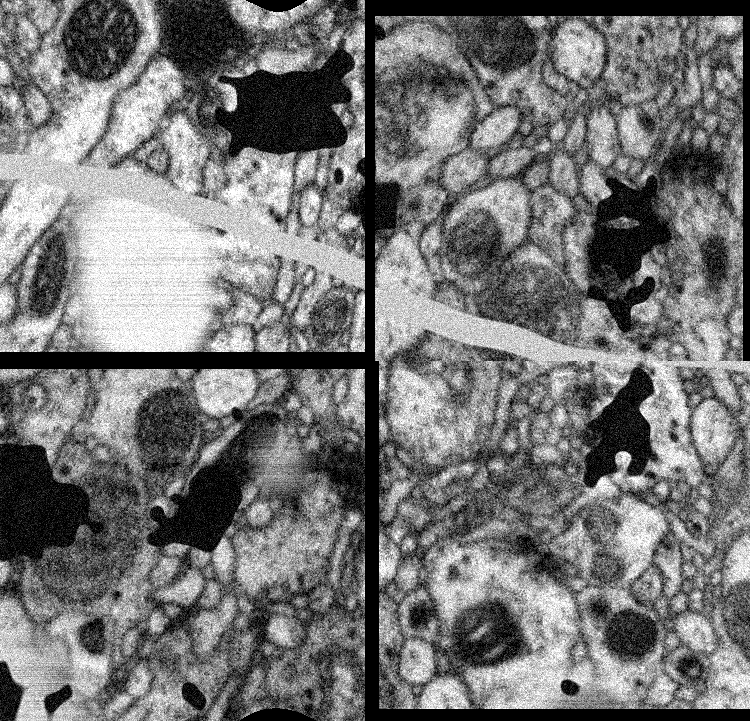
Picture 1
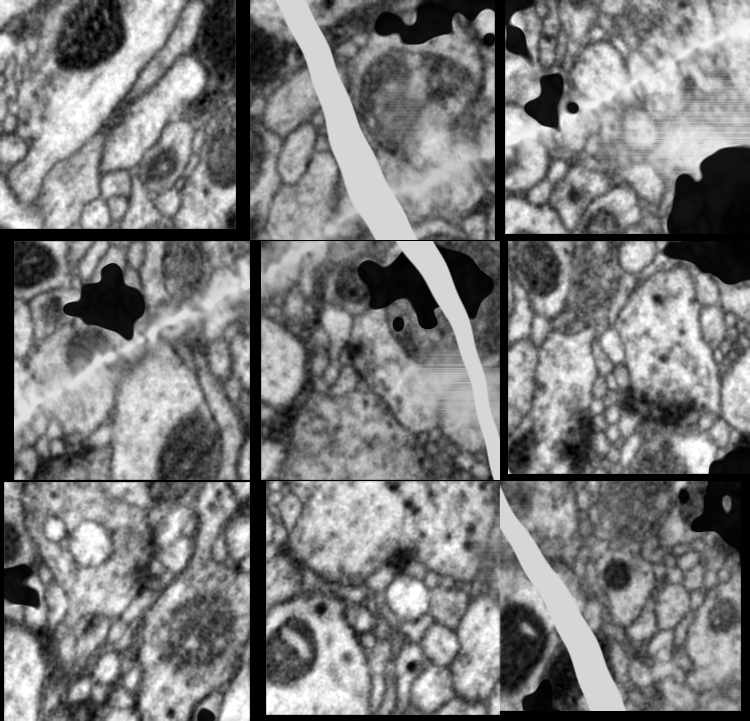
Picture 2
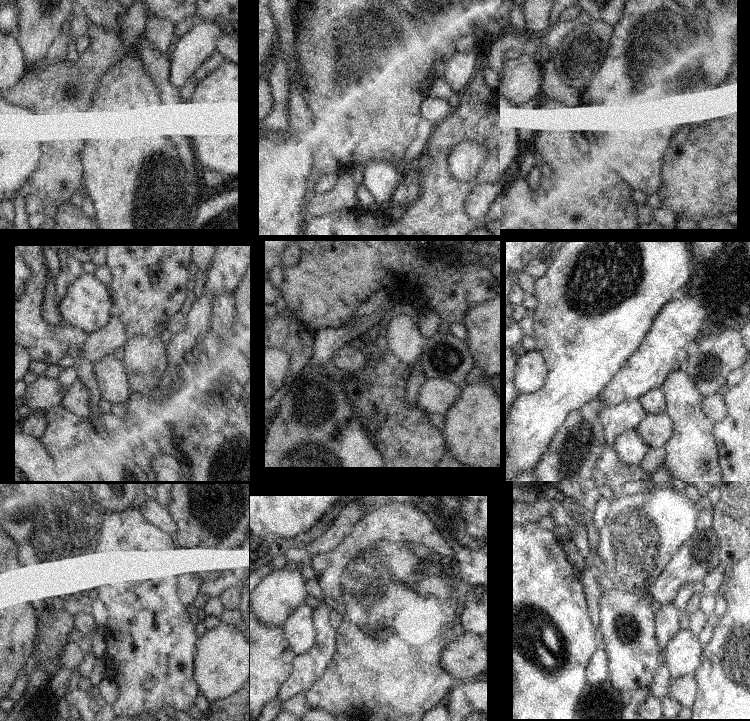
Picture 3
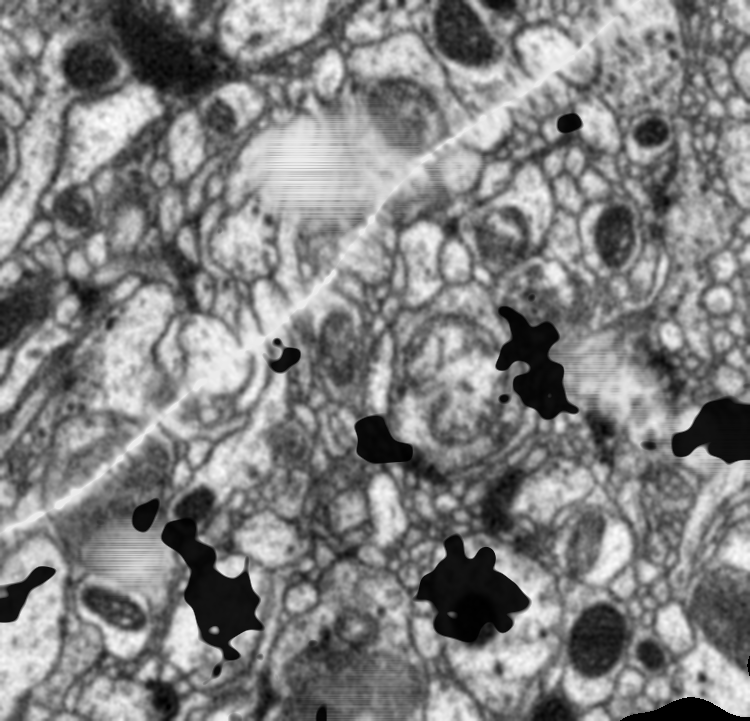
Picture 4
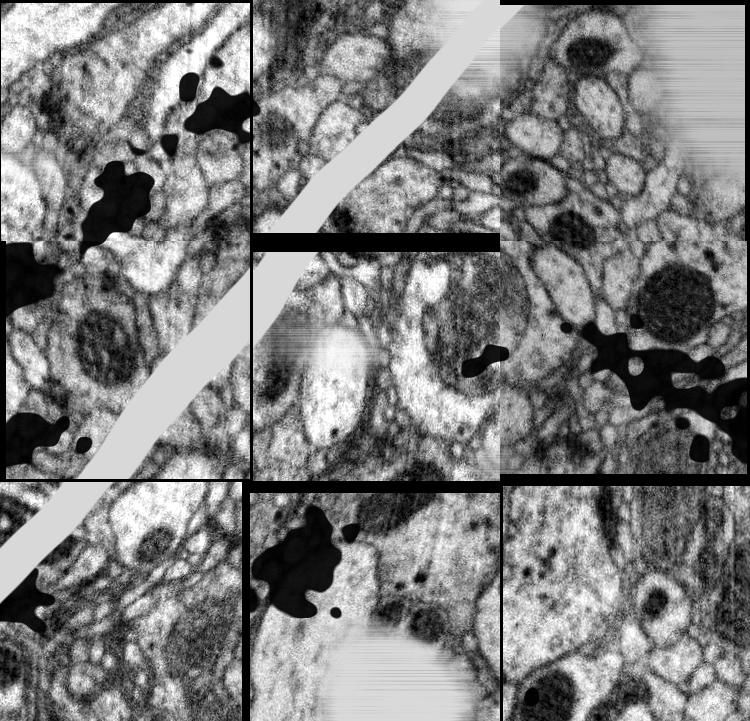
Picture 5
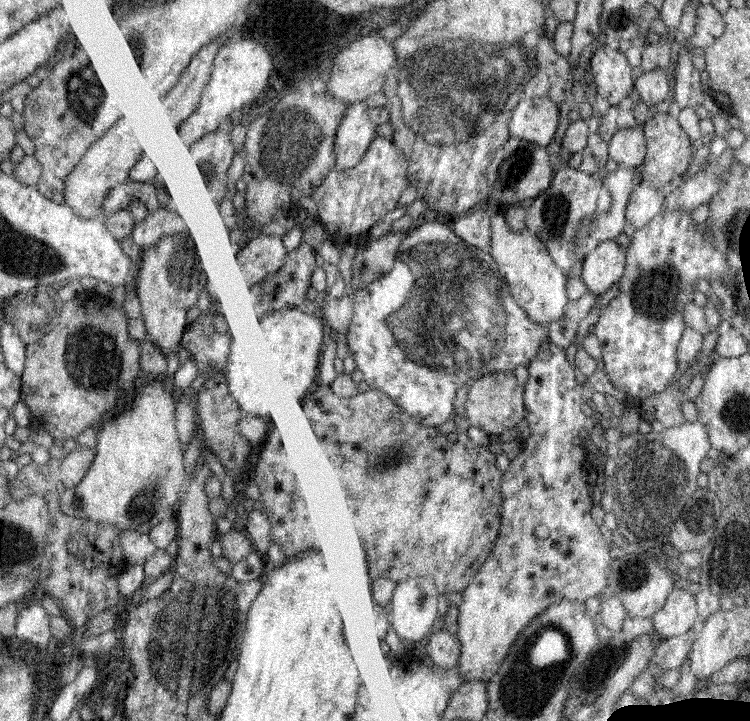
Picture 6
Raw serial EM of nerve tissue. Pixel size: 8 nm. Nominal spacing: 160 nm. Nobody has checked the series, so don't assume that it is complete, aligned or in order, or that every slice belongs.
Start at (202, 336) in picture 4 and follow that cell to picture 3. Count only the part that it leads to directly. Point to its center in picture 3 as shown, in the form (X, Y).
(229, 140)

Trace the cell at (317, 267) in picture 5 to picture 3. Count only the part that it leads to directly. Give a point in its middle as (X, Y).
(194, 48)

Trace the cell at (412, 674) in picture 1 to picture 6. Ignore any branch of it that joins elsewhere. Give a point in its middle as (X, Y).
(444, 649)

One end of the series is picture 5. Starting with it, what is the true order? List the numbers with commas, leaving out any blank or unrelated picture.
5, 6, 2, 3, 1, 4

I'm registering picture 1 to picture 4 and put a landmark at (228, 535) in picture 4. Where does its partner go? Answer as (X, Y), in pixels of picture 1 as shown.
(202, 560)

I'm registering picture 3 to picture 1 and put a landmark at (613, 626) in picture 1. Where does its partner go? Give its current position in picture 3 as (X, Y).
(612, 637)

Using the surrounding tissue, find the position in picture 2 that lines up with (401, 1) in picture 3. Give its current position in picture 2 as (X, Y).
(152, 467)

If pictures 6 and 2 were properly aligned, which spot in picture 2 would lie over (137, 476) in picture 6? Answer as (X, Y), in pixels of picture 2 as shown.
(166, 468)

